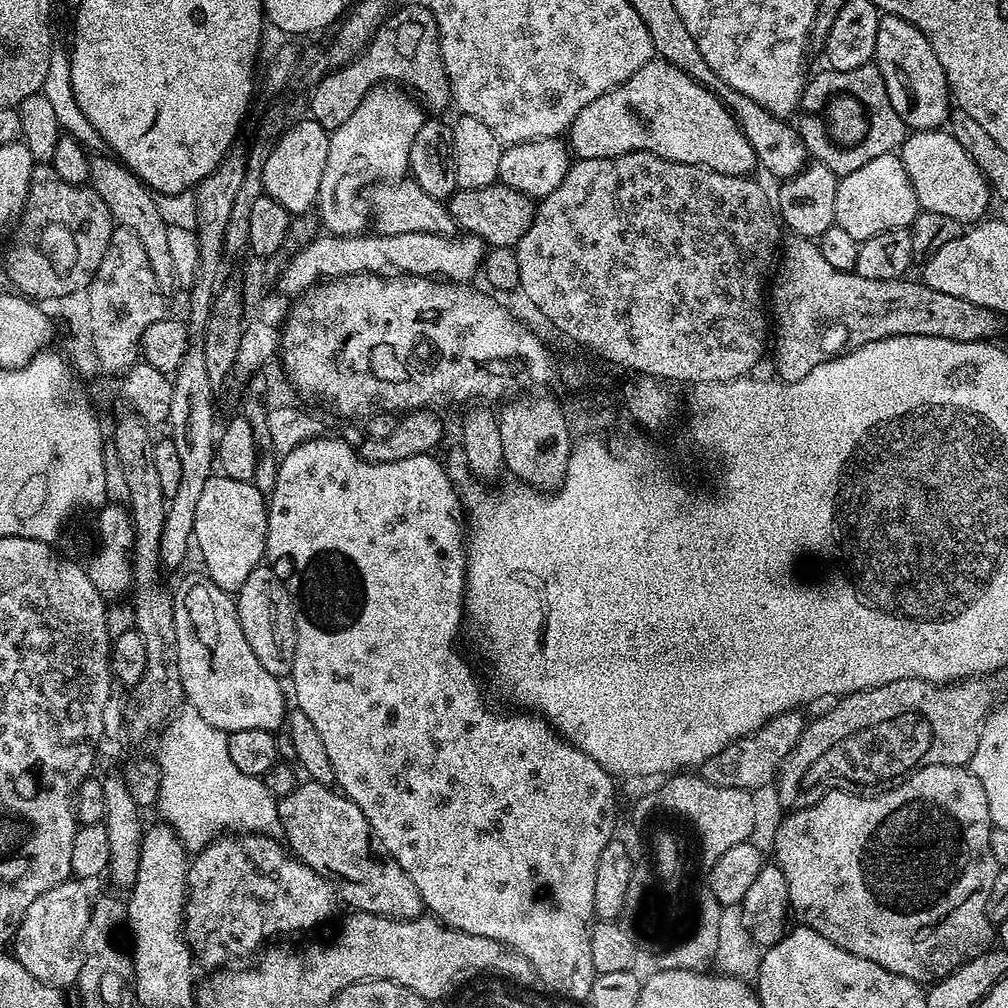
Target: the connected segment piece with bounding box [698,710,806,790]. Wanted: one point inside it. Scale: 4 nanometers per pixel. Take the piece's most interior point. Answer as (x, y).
(753, 761)

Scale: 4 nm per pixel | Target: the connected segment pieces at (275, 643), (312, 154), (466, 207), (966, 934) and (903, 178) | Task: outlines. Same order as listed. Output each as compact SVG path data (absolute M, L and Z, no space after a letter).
M267 566L254 569L250 578L242 582L234 599L242 634L246 634L250 650L254 650L254 658L258 658L262 666L266 666L271 676L291 677L296 653L296 606L292 603L288 585L282 579L281 573L279 576L274 569Z
M300 118L281 134L262 173L265 193L277 200L289 214L313 211L317 203L322 172L326 165L329 129L314 118Z
M499 182L474 190L462 188L453 193L452 197L447 197L446 203L457 229L479 237L488 248L515 248L536 216L533 197L510 190L510 186Z
M927 764L923 768L917 769L911 773L906 779L903 779L897 786L889 787L887 790L881 791L879 794L860 795L854 792L825 792L818 802L814 802L808 808L798 808L787 813L788 816L776 828L776 837L772 840L772 848L776 851L774 862L782 870L782 874L786 874L786 886L788 887L788 903L791 911L794 913L801 925L806 928L812 928L818 934L822 934L822 938L830 938L830 942L834 942L834 946L842 946L842 950L846 950L855 956L866 958L870 962L874 962L878 966L882 966L886 970L890 970L899 976L905 976L917 982L935 982L944 979L944 977L961 968L968 960L978 958L984 952L989 951L994 944L994 925L992 919L988 917L988 899L990 898L990 890L994 890L994 878L998 878L1002 865L994 858L994 853L990 851L990 834L994 827L990 818L990 806L986 802L986 790L982 790L982 782L978 782L978 778L967 767L952 768L948 764Z
M896 152L882 154L882 158L866 162L866 166L854 170L854 174L839 177L834 210L835 224L842 226L842 230L848 231L858 241L882 234L882 230L911 229L914 218L922 211L910 174L906 174L906 166Z

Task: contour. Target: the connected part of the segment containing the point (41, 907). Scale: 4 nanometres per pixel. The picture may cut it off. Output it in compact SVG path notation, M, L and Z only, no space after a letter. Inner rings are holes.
M70 878L46 890L46 894L38 894L16 925L15 958L30 970L30 974L34 974L34 978L57 986L77 983L84 965L84 935L94 907L84 888L87 887L81 881Z

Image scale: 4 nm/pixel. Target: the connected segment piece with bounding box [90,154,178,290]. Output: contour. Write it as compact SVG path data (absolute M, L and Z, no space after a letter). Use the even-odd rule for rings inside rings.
M96 154L91 157L90 186L106 202L106 210L110 210L113 221L126 230L134 230L142 247L146 250L146 258L150 258L150 270L154 270L154 278L158 278L161 290L168 290L172 279L177 279L178 273L170 258L169 237L167 230L169 221L164 221L160 208L156 205L157 197L144 181L125 168L119 160L108 154Z

